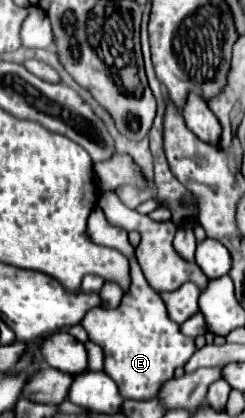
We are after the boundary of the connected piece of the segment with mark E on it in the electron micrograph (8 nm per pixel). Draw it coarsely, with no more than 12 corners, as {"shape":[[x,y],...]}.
{"shape":[[130,260],[118,310],[80,320],[120,396],[152,400],[196,352]]}

